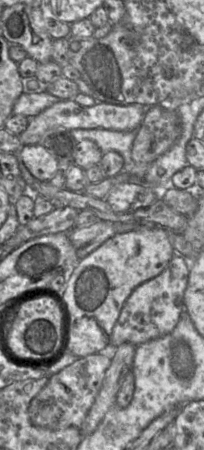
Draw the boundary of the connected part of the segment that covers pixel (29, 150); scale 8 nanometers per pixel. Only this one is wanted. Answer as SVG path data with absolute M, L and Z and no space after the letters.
M40 144L23 145L18 151L18 160L21 160L32 176L39 181L48 182L53 178L58 169L58 161L56 158Z

